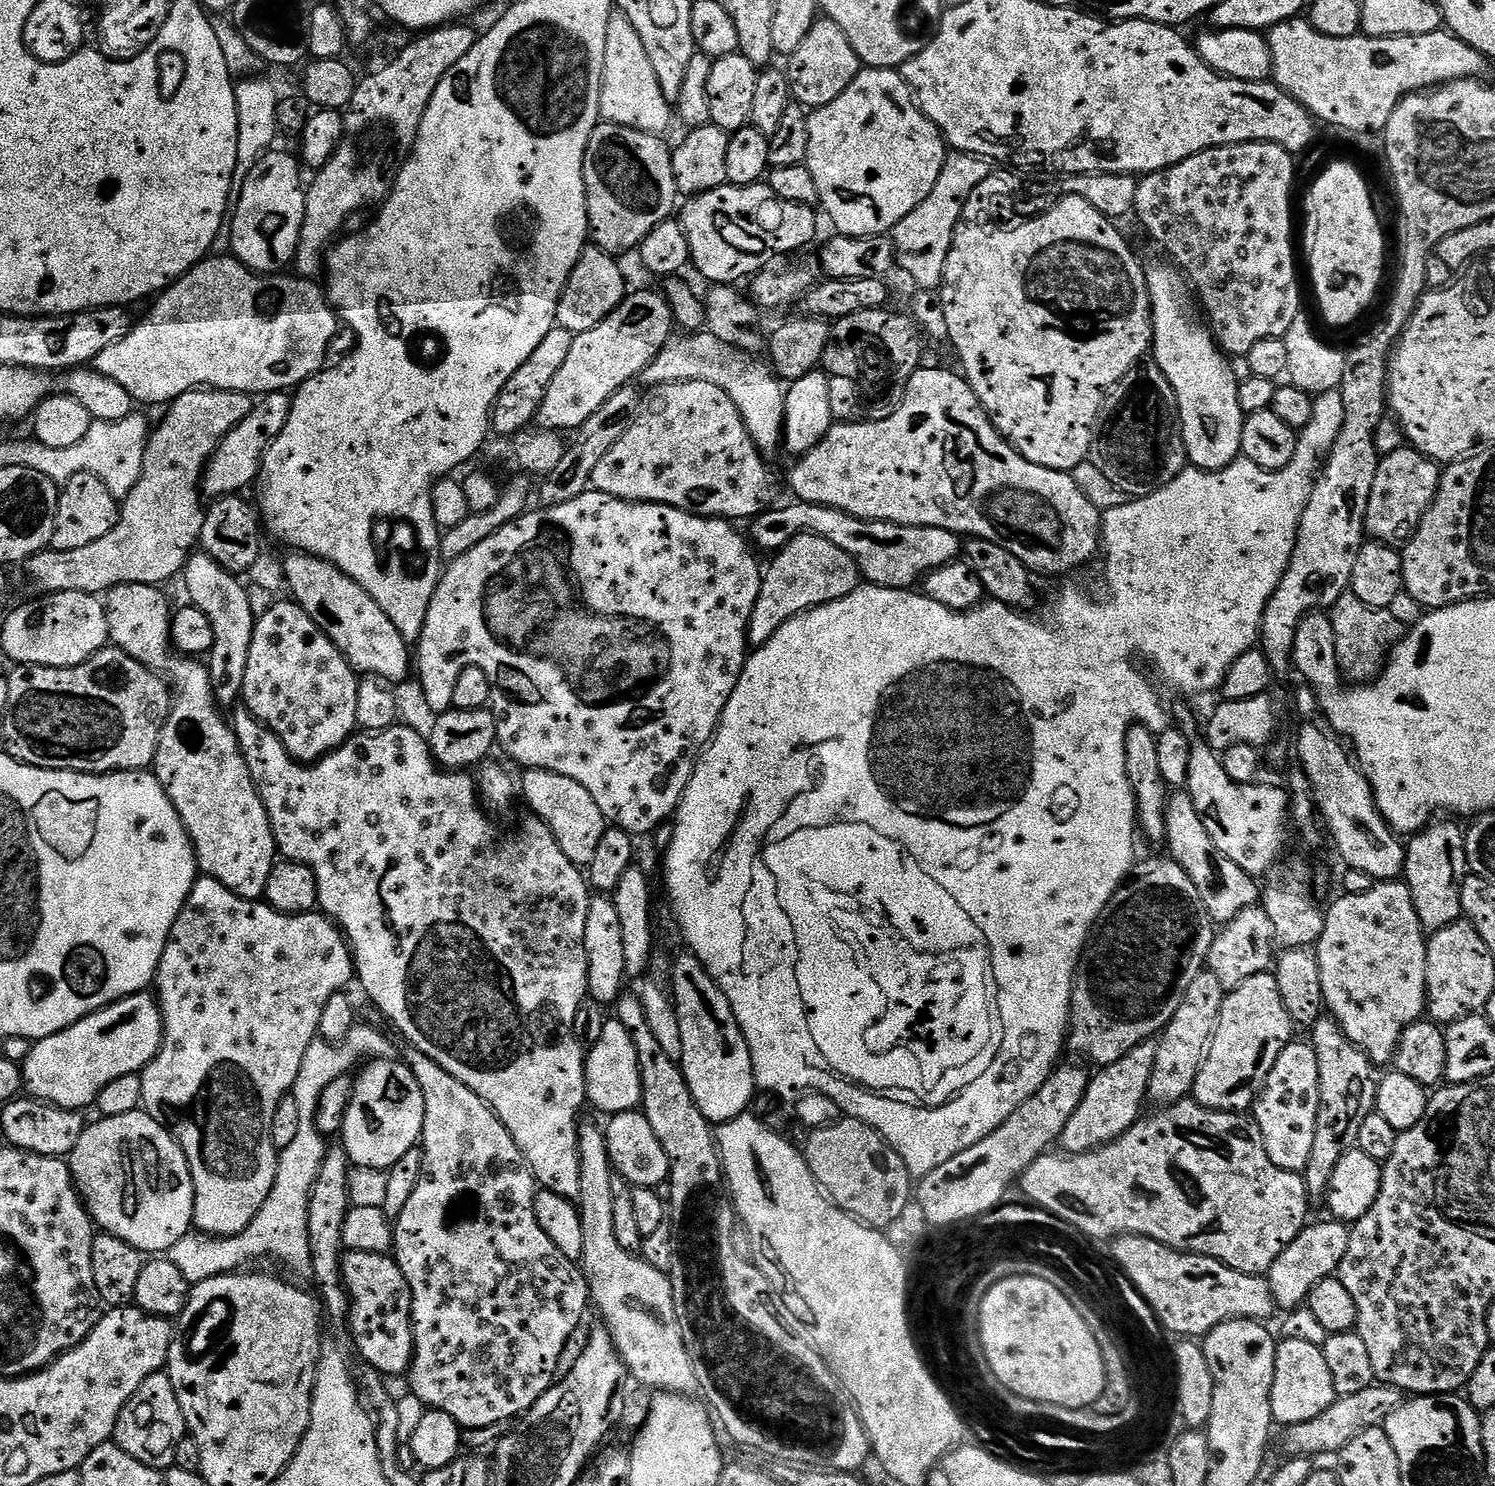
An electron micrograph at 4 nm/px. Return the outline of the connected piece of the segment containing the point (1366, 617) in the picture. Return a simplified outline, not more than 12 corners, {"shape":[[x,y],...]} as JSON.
{"shape":[[1350,590],[1330,609],[1340,671],[1372,682],[1406,625]]}

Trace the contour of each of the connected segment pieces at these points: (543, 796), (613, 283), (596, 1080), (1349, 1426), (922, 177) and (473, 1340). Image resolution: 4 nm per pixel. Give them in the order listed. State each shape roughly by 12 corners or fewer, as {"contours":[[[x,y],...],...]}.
{"contours":[[[529,768],[524,800],[562,854],[594,862],[606,821],[586,786]],[[585,247],[556,322],[594,330],[629,288],[611,252]],[[608,1020],[585,1057],[585,1097],[608,1116],[641,1105],[637,1051]],[[1399,1388],[1341,1396],[1287,1425],[1289,1457],[1338,1454],[1399,1408]],[[899,71],[809,115],[806,161],[842,236],[883,236],[950,149]],[[418,1051],[394,1221],[410,1392],[461,1429],[557,1383],[588,1279],[496,1113]]]}

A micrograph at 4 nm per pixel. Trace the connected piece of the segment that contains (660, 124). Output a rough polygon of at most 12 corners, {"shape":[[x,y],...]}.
{"shape":[[606,26],[601,121],[664,134],[674,108],[638,30]]}

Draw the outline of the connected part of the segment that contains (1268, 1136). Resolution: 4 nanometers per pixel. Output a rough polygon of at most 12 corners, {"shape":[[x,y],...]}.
{"shape":[[1290,1042],[1256,1098],[1270,1162],[1303,1174],[1318,1126],[1318,1054]]}

